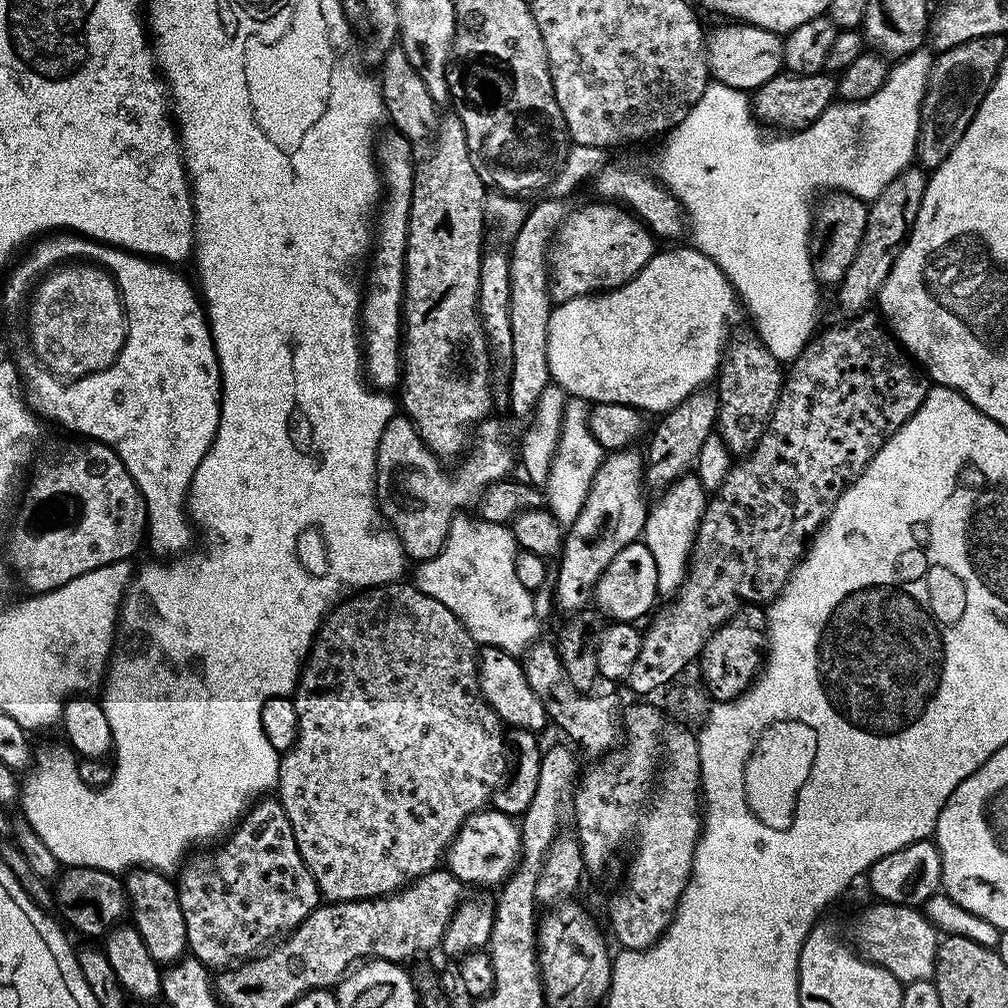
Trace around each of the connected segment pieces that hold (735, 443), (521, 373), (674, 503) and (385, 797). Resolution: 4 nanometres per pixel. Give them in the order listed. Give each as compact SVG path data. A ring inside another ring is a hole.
M735 325L728 333L724 355L717 369L716 389L719 398L717 433L725 447L736 456L751 452L764 433L777 398L783 388L784 370L781 361L774 358L756 334L748 327Z
M556 198L544 200L536 209L529 211L520 223L516 235L511 237L509 259L510 280L510 327L513 342L512 408L518 415L527 417L536 399L550 383L548 374L548 319L554 307L548 278L548 242L566 215L561 201Z
M685 474L657 496L660 497L657 498L656 505L653 503L648 510L642 542L650 550L650 555L654 557L654 567L658 569L659 595L671 598L682 586L684 576L688 573L688 559L704 513L706 493L695 474Z
M393 582L390 584L381 584L375 588L365 588L359 594L349 595L340 601L331 612L324 618L315 640L312 641L312 648L308 652L308 659L304 661L300 670L300 679L296 681L296 691L294 693L294 703L296 706L296 717L298 718L298 730L296 731L296 740L287 752L280 758L280 778L278 781L278 799L280 805L286 810L286 818L290 818L290 826L294 830L294 838L298 842L298 850L302 854L302 862L310 870L314 882L318 886L321 897L328 902L343 902L345 900L372 900L376 896L389 896L392 892L399 892L401 888L407 888L409 884L422 878L427 872L435 872L441 867L445 859L448 846L456 836L466 818L470 814L481 811L491 801L492 792L500 785L500 780L504 777L504 738L505 725L492 707L486 702L486 698L480 689L480 679L478 678L478 645L476 639L468 632L468 628L462 623L455 614L438 598L430 598L430 594L422 594L422 590L416 588L415 583Z

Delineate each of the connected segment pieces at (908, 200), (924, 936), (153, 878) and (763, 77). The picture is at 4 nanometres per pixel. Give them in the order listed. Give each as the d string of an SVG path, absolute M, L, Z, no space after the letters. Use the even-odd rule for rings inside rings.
M909 166L901 171L898 175L894 177L886 186L886 189L883 190L882 194L875 197L873 201L869 203L866 229L863 231L862 240L859 243L858 253L855 254L854 262L850 264L850 268L844 275L844 279L841 280L837 291L838 300L840 302L841 308L848 312L846 314L858 314L862 312L869 304L867 304L871 299L872 301L879 295L880 288L885 284L886 278L889 276L889 272L892 269L894 262L897 260L897 254L900 253L900 249L903 247L904 241L907 239L909 232L913 226L915 218L918 216L918 209L921 206L922 198L925 196L925 186L927 184L927 173L921 167L918 166Z
M872 902L865 912L860 912L852 920L852 940L850 944L855 951L859 952L865 960L886 969L901 985L909 984L915 980L932 980L936 974L936 945L938 933L927 916L920 908L910 906L898 906L897 904L882 904Z
M134 868L123 877L123 881L124 889L128 891L131 923L138 930L138 934L142 934L142 942L146 942L146 950L150 950L150 958L154 958L161 966L176 963L188 952L188 939L186 938L186 918L182 918L180 890L174 883L173 877L156 872L152 868Z
M724 22L721 28L711 29L706 40L708 70L713 81L731 88L755 90L784 68L784 41L781 33L756 28L743 22Z

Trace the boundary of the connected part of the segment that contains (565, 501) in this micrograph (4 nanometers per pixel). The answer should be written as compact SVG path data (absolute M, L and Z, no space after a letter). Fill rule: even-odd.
M576 400L574 406L576 406L576 416L565 415L561 422L557 450L553 454L546 483L546 507L554 514L554 518L565 526L572 524L574 518L578 518L586 502L586 494L590 494L590 482L594 482L594 474L606 455L600 443L594 438L594 434L590 434L589 401Z

